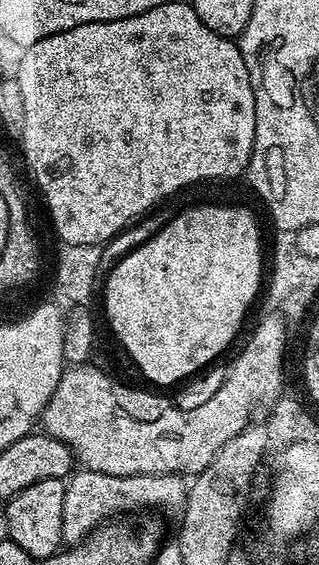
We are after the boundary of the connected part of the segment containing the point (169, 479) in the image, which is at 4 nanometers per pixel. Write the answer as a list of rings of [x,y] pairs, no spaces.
[[[77,468],[67,478],[62,499],[62,535],[65,542],[79,543],[92,532],[100,528],[105,519],[117,516],[119,509],[136,509],[132,511],[160,511],[156,509],[176,509],[183,506],[188,497],[188,485],[185,478],[178,473],[147,473],[146,475],[106,475],[102,471],[90,471]]]

